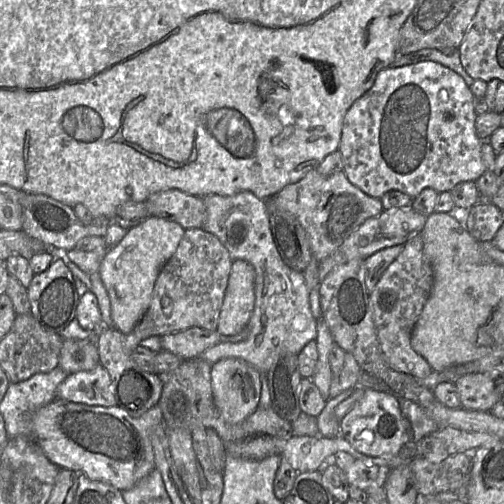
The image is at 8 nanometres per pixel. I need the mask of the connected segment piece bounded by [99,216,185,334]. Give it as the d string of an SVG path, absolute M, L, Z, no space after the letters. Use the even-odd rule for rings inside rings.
M149 216L129 229L123 239L110 248L101 262L99 273L111 303L114 328L121 333L133 331L147 312L158 274L174 255L185 229L165 218Z

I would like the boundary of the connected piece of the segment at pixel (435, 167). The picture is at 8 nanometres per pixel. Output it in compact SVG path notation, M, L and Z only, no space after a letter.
M423 61L402 67L387 67L381 70L373 86L348 109L343 122L339 150L343 156L344 172L348 180L369 196L379 198L392 190L401 191L412 199L418 196L425 188L431 188L438 193L451 192L459 183L474 181L485 172L485 163L482 158L482 143L476 130L477 113L474 107L474 95L461 75L452 69L434 61Z

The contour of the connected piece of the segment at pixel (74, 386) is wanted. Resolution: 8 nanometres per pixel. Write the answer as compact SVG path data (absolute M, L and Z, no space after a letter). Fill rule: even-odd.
M101 364L90 371L67 375L57 388L57 399L88 406L117 406L110 376Z

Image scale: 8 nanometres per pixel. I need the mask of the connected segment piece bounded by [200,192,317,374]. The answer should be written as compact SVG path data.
M251 192L231 196L201 197L206 206L202 229L215 235L227 249L232 261L244 260L255 269L255 304L248 323L246 340L240 343L220 342L201 354L210 365L226 358L248 363L261 373L267 373L285 355L298 355L303 347L317 337L317 321L309 303L303 273L294 271L282 260L270 229L266 201Z

